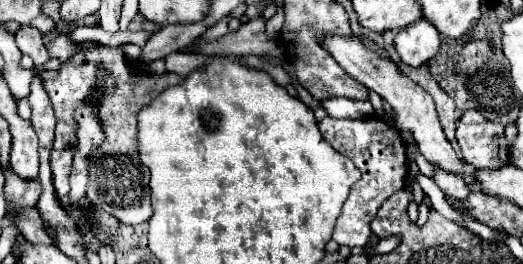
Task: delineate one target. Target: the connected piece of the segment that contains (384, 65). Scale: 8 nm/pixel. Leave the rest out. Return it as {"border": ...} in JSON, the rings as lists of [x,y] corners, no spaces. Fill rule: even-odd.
{"border":[[[326,36],[324,38],[324,46],[330,50],[330,54],[334,56],[334,60],[358,82],[362,82],[366,88],[378,92],[394,110],[396,114],[396,128],[398,130],[412,130],[420,152],[424,154],[424,158],[432,164],[438,164],[444,170],[450,170],[454,174],[464,176],[466,184],[474,184],[474,178],[470,174],[464,174],[464,162],[460,162],[460,158],[456,156],[452,144],[444,138],[444,130],[440,126],[432,96],[426,90],[420,90],[420,86],[416,86],[410,78],[406,78],[404,74],[400,74],[398,66],[392,60],[384,60],[380,56],[376,56],[374,52],[370,52],[364,44],[360,44],[356,38],[342,38],[342,36]]]}

